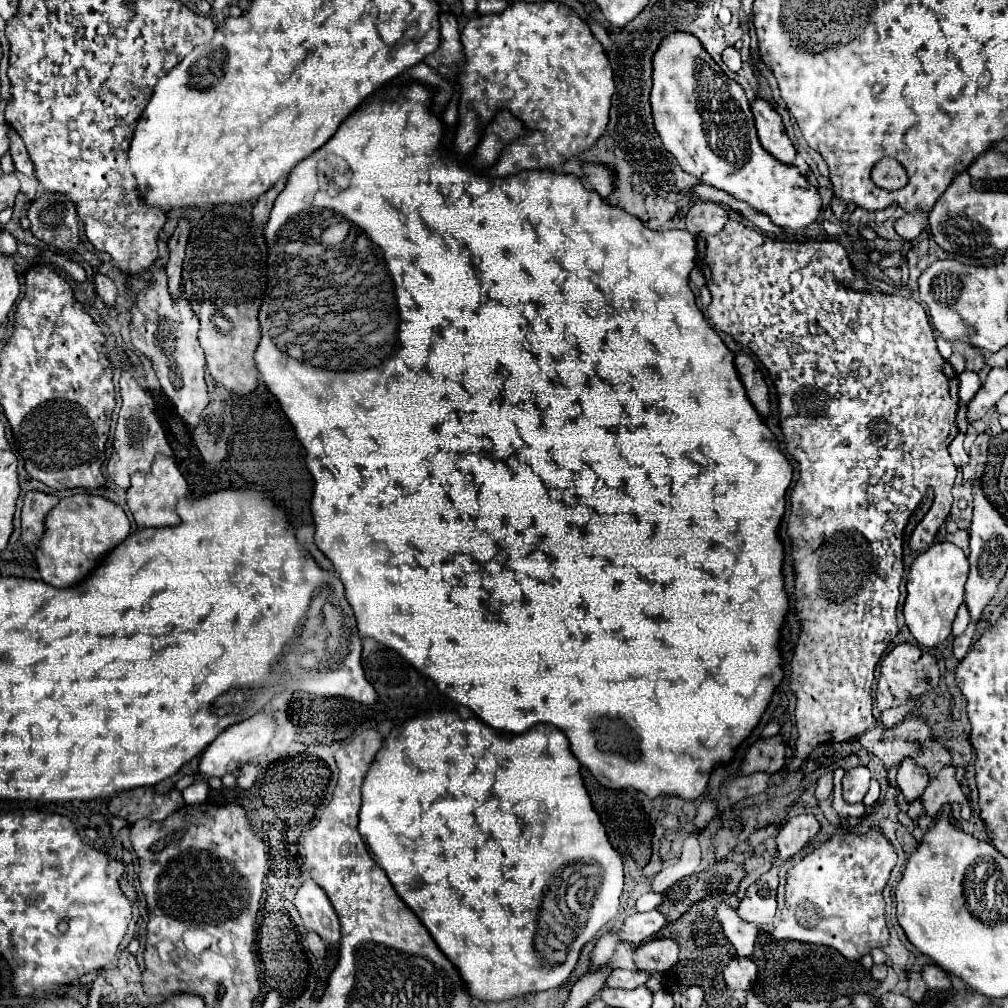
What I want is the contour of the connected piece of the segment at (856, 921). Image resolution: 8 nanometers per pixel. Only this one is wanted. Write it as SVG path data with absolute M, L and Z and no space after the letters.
M878 830L860 836L832 836L788 870L782 920L768 932L770 938L830 946L850 962L858 962L874 948L884 948L888 928L882 890L894 864L896 852Z

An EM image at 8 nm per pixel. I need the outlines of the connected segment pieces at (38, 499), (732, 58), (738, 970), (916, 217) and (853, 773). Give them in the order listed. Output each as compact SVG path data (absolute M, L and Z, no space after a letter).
M26 492L22 500L22 542L34 550L44 534L44 518L58 504L58 498L44 492Z
M726 48L724 54L722 54L722 60L724 64L732 70L732 72L738 72L742 68L742 60L740 60L740 52L736 48Z
M734 958L724 968L724 980L732 990L750 990L756 982L756 964L750 958Z
M920 212L920 214L904 214L894 228L900 238L910 242L916 240L926 226L928 226L928 212Z
M858 766L852 768L844 774L842 778L842 790L844 790L844 800L848 804L856 804L862 802L862 798L866 796L870 788L870 770L866 766Z

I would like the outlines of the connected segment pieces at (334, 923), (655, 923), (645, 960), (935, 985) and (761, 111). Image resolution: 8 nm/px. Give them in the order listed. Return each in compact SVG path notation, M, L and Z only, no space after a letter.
M306 880L298 888L298 902L298 912L304 926L308 930L314 930L324 942L336 944L340 940L340 924L326 892L314 880Z
M650 910L650 912L634 912L630 914L620 928L620 942L634 942L640 944L644 940L648 940L650 936L654 936L662 926L664 926L664 914L660 914L658 910Z
M650 940L634 950L634 964L644 972L666 973L678 962L678 944L674 940Z
M924 964L922 976L930 990L948 990L950 988L950 976L936 964Z
M756 98L752 102L752 114L756 120L760 144L780 162L792 164L796 150L794 150L790 138L784 134L784 124L782 124L780 114L762 98Z

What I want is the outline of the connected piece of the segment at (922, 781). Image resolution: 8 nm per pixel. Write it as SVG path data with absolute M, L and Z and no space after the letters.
M904 758L898 766L896 782L898 782L898 788L902 790L902 794L906 796L906 800L912 802L918 796L922 796L924 788L928 786L928 772L926 772L926 768L918 766L912 758Z

